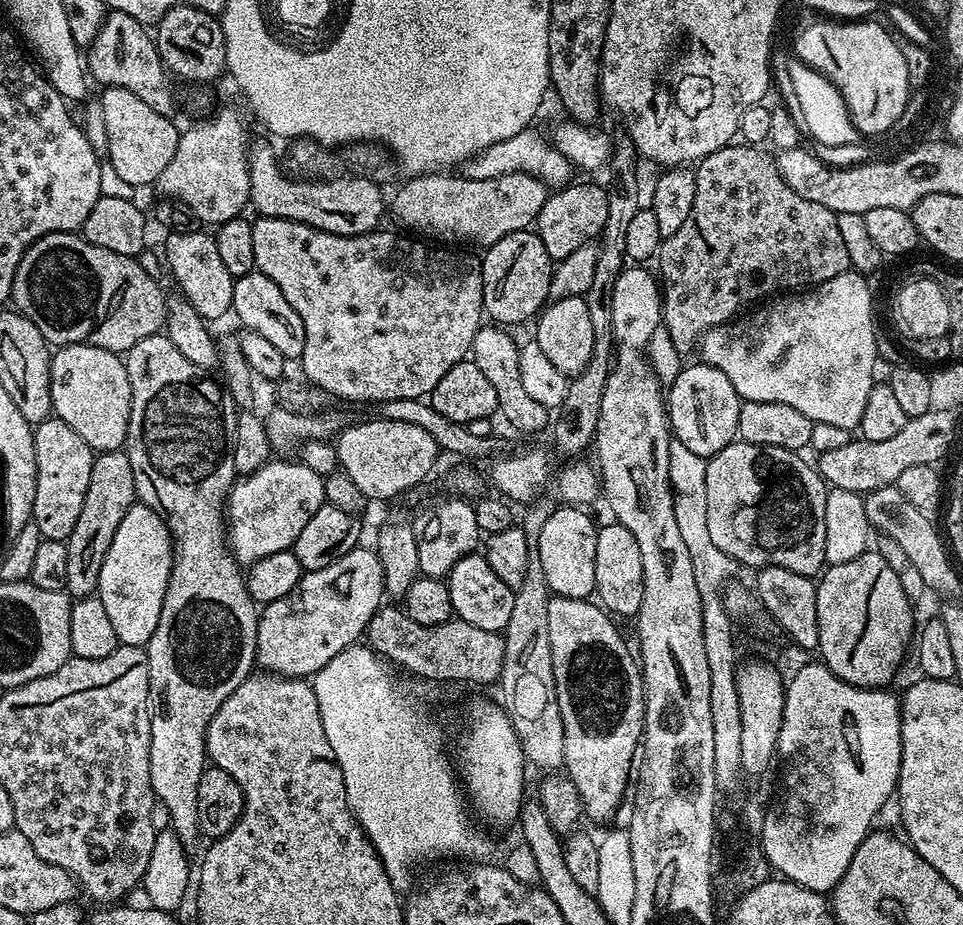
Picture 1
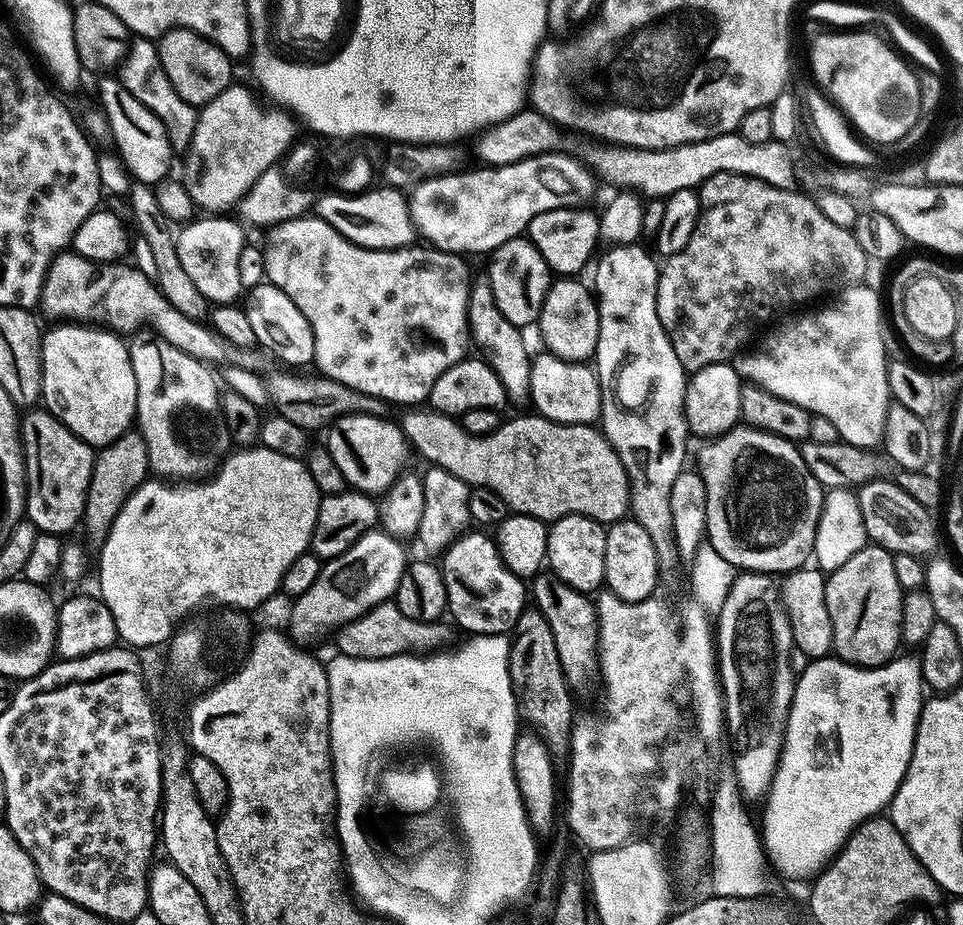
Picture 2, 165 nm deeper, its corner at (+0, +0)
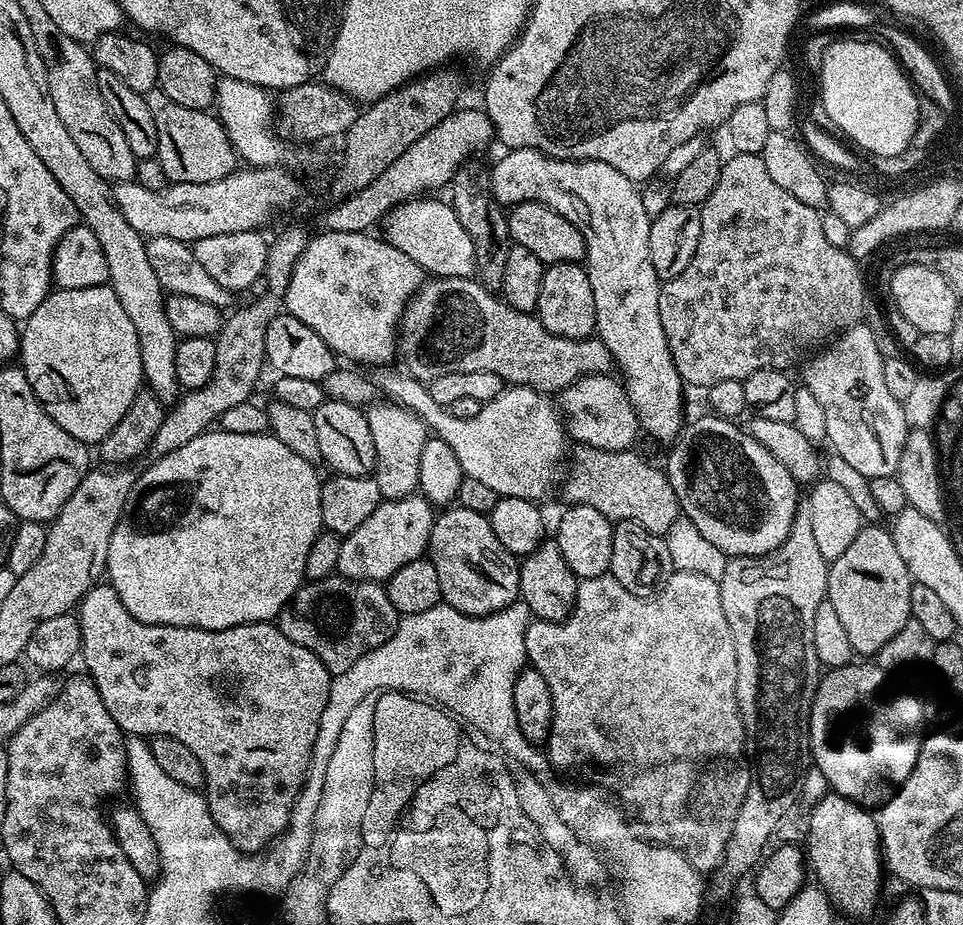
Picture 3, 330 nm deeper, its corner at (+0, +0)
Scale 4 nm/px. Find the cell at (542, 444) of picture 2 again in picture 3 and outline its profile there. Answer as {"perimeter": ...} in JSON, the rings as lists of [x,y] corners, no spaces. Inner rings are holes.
{"perimeter":[[[577,447],[568,477],[563,477],[564,496],[569,505],[589,504],[613,522],[629,520],[646,530],[666,534],[682,516],[680,503],[667,475],[647,464],[636,450],[611,452],[601,448]]]}

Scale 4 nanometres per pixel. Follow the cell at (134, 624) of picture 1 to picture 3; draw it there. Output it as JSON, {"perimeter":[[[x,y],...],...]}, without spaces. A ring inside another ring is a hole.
{"perimeter":[[[209,430],[198,438],[190,438],[186,446],[178,446],[160,460],[152,460],[149,468],[137,475],[134,486],[126,498],[124,512],[118,526],[110,538],[110,554],[106,569],[107,579],[118,594],[122,606],[130,610],[134,618],[143,624],[165,624],[179,628],[205,628],[222,630],[239,624],[259,624],[279,617],[280,612],[292,599],[292,595],[305,583],[304,567],[306,554],[314,546],[314,538],[322,531],[320,515],[320,485],[322,476],[306,458],[298,458],[290,446],[282,446],[278,438],[271,434],[255,432],[254,434],[234,434],[223,430]]]}

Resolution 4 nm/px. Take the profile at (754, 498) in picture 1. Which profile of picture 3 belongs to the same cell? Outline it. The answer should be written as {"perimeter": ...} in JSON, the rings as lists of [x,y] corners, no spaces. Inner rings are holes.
{"perimeter":[[[707,414],[701,420],[685,423],[681,433],[676,437],[672,448],[668,452],[668,468],[666,467],[666,475],[670,486],[674,490],[674,494],[678,498],[680,503],[681,513],[689,522],[693,523],[697,528],[698,533],[702,534],[703,538],[706,538],[707,542],[716,546],[718,550],[724,552],[728,558],[734,556],[761,556],[766,554],[770,550],[774,550],[781,544],[784,539],[790,534],[792,529],[792,523],[796,517],[796,510],[798,507],[798,501],[796,501],[796,491],[798,491],[798,485],[794,478],[790,478],[790,474],[786,471],[786,466],[782,466],[782,462],[778,462],[778,458],[774,458],[774,454],[770,454],[770,450],[766,450],[766,446],[762,446],[758,442],[754,442],[754,438],[750,438],[750,434],[743,427],[740,428],[739,423],[733,422],[728,418],[721,418],[715,414]]]}

